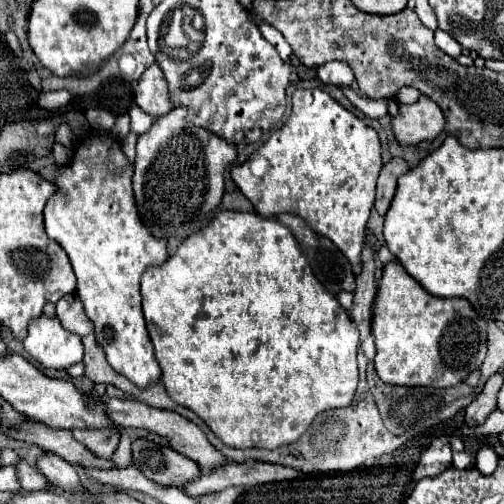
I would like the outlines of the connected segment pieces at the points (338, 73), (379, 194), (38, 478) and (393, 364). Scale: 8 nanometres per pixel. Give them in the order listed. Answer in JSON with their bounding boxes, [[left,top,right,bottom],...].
[[318,61,354,85],[376,159,408,217],[16,459,50,491],[372,261,486,389]]

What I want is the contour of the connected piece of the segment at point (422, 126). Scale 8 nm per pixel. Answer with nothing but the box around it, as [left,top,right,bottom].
[392,97,444,145]

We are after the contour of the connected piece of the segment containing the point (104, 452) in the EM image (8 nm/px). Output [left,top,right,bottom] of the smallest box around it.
[72,429,120,459]

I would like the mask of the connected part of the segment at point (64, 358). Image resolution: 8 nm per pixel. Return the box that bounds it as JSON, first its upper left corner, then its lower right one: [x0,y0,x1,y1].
[24,315,82,369]

